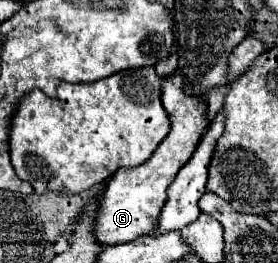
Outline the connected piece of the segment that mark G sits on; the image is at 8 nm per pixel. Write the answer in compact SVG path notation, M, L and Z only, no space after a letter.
M174 71L170 77L162 79L162 105L170 117L170 133L164 143L154 151L154 155L146 161L146 165L138 165L132 169L120 169L110 181L100 201L100 211L96 219L96 239L102 247L128 243L140 235L146 235L154 229L158 215L166 203L166 189L174 181L174 175L186 165L186 159L198 147L202 135L206 133L208 121L208 103L204 95L190 95L184 91L186 79L180 71Z

